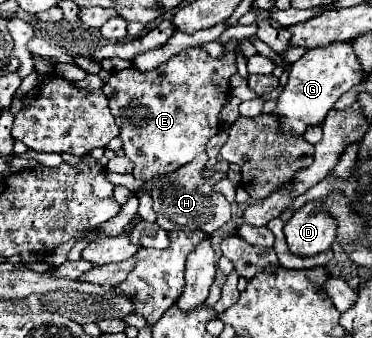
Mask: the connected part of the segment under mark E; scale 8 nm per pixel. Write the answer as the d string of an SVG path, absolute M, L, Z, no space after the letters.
M236 39L228 41L224 47L228 55L224 59L210 57L202 47L190 47L160 67L152 71L140 71L136 67L122 69L110 75L108 83L104 83L102 91L110 99L110 111L120 127L120 137L124 143L126 157L134 163L134 177L140 181L148 181L156 175L170 173L186 163L190 163L198 153L206 151L206 143L218 133L220 121L218 113L228 99L228 79L236 73L236 57L234 47L238 45Z

